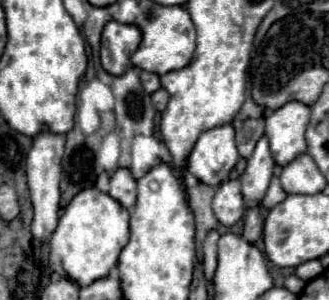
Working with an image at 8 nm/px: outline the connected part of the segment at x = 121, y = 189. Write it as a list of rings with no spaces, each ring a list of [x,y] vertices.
[[[117,169],[117,173],[111,177],[109,195],[117,199],[125,209],[131,209],[135,205],[137,197],[137,181],[133,179],[129,169]]]

